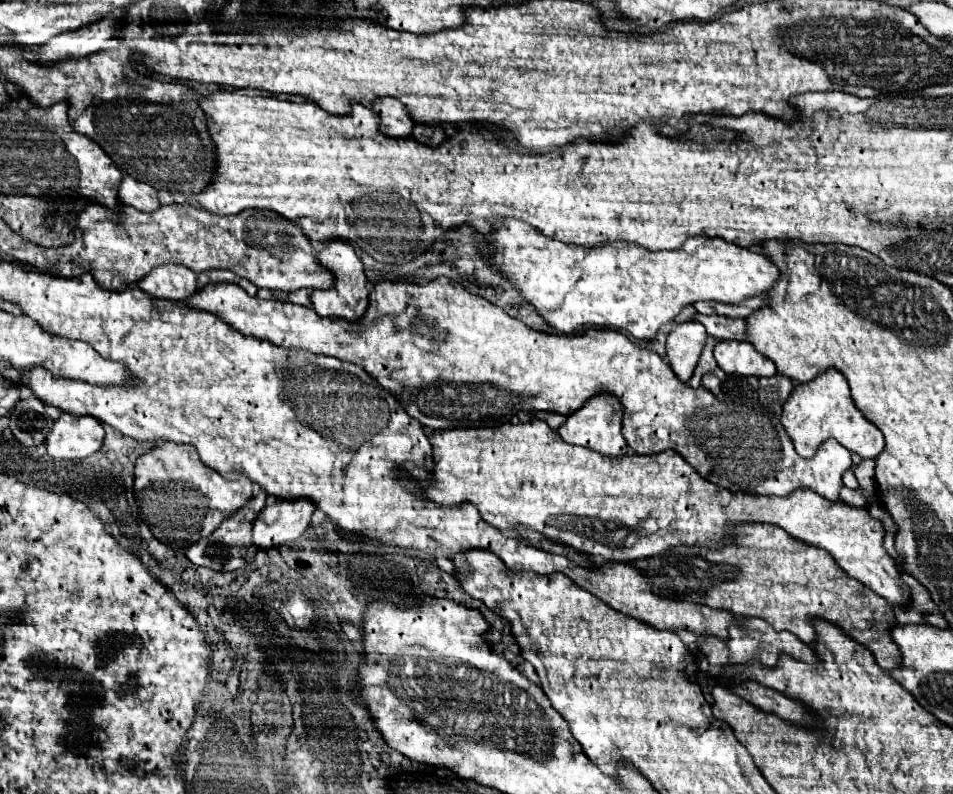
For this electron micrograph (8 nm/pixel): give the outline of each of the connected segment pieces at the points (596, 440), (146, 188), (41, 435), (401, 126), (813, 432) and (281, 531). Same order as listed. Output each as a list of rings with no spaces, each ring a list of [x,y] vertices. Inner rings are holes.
[[[597,394],[569,414],[567,422],[559,428],[559,434],[569,444],[584,446],[607,456],[622,456],[627,452],[627,442],[621,434],[621,418],[623,404],[613,394]]]
[[[125,176],[117,188],[119,202],[133,206],[141,212],[153,212],[159,208],[159,200],[155,198],[157,190],[149,184],[143,184],[131,176]]]
[[[23,398],[21,404],[11,412],[11,432],[23,446],[45,444],[51,432],[53,418],[47,414],[45,404],[39,398]]]
[[[377,98],[377,102],[373,102],[371,106],[373,106],[373,112],[381,120],[383,134],[389,134],[393,138],[411,136],[411,128],[415,122],[409,118],[409,114],[405,112],[405,106],[401,106],[401,102],[397,102],[395,98]],[[385,102],[393,102],[393,104],[385,106]]]
[[[835,368],[825,370],[823,374],[819,374],[811,382],[795,384],[793,392],[789,394],[787,402],[783,404],[781,424],[785,426],[797,454],[807,456],[807,458],[811,458],[817,452],[819,444],[825,442],[827,438],[835,438],[849,452],[855,452],[861,458],[877,458],[885,446],[881,430],[877,426],[873,426],[857,410],[857,406],[851,400],[845,376]]]
[[[309,498],[293,502],[275,502],[261,510],[253,522],[253,542],[267,550],[277,544],[295,542],[311,524],[311,516],[317,510]]]

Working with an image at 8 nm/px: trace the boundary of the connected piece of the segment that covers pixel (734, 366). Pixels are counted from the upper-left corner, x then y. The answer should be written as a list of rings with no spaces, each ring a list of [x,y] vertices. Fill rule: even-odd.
[[[717,342],[713,348],[713,356],[717,366],[729,374],[745,374],[745,376],[773,376],[777,372],[775,364],[759,354],[749,342]]]

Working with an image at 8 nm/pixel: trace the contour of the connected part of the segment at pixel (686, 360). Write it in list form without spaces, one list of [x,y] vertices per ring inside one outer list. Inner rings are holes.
[[[695,320],[677,324],[675,330],[667,336],[667,360],[681,382],[687,382],[693,376],[705,340],[705,326]]]

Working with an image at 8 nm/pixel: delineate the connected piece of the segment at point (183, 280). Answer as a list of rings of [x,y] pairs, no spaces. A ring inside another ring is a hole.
[[[157,266],[137,282],[137,288],[157,298],[185,300],[197,290],[197,274],[185,266]]]

